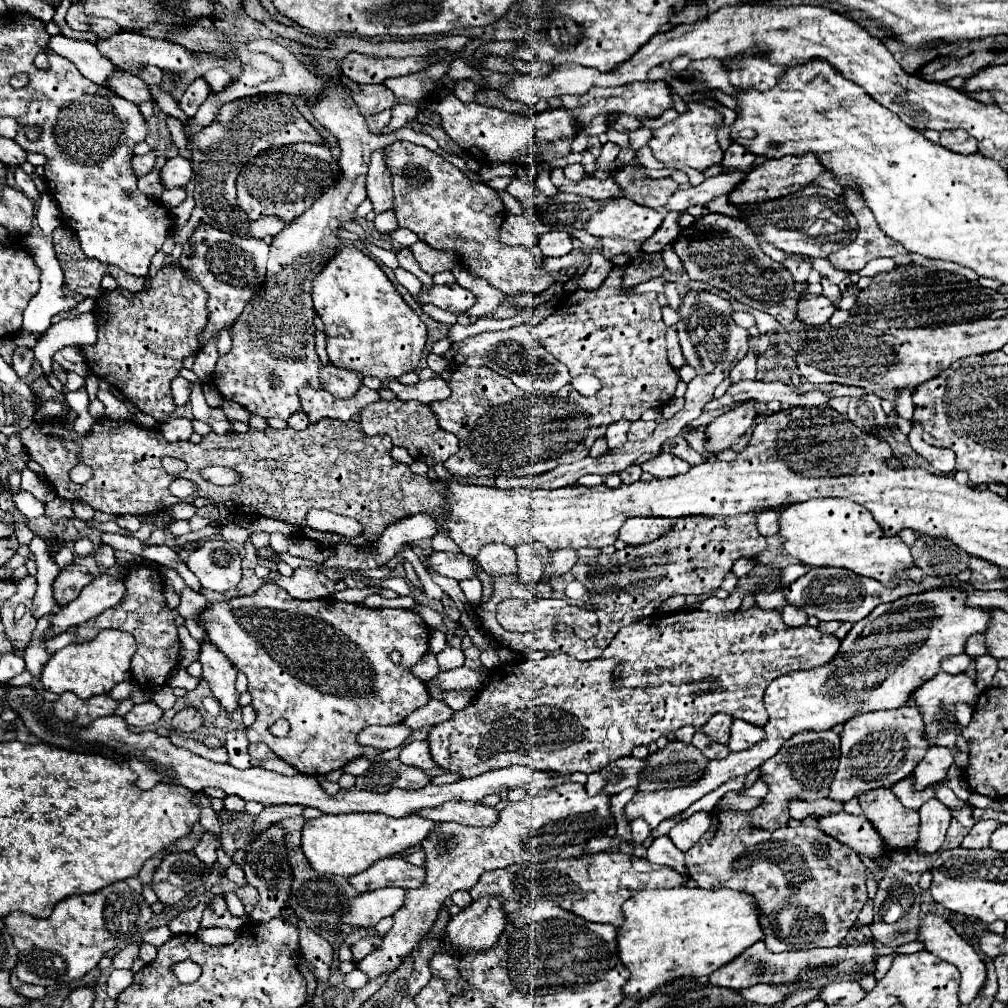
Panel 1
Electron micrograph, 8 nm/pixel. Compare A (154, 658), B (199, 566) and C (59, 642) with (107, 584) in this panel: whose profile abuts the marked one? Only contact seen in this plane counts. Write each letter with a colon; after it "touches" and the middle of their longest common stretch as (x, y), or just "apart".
A: touches (106, 609)
B: apart
C: touches (60, 633)

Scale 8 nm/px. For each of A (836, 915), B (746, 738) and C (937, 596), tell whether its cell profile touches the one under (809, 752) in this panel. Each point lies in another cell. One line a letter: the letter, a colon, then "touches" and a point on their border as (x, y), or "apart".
A: touches (763, 830)
B: apart
C: touches (790, 737)

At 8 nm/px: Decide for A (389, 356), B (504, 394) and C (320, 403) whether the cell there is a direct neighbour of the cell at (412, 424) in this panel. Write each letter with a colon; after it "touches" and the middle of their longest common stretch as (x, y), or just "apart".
A: apart
B: touches (446, 431)
C: touches (366, 406)

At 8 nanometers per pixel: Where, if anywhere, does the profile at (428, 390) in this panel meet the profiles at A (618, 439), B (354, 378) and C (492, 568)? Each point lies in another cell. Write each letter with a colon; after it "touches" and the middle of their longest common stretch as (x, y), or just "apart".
A: apart
B: apart
C: apart

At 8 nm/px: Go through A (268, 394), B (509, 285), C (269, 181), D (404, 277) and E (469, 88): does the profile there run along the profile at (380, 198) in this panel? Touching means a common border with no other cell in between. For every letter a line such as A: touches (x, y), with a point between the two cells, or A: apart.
A: touches (367, 170)
B: touches (391, 177)
C: apart
D: apart
E: apart

